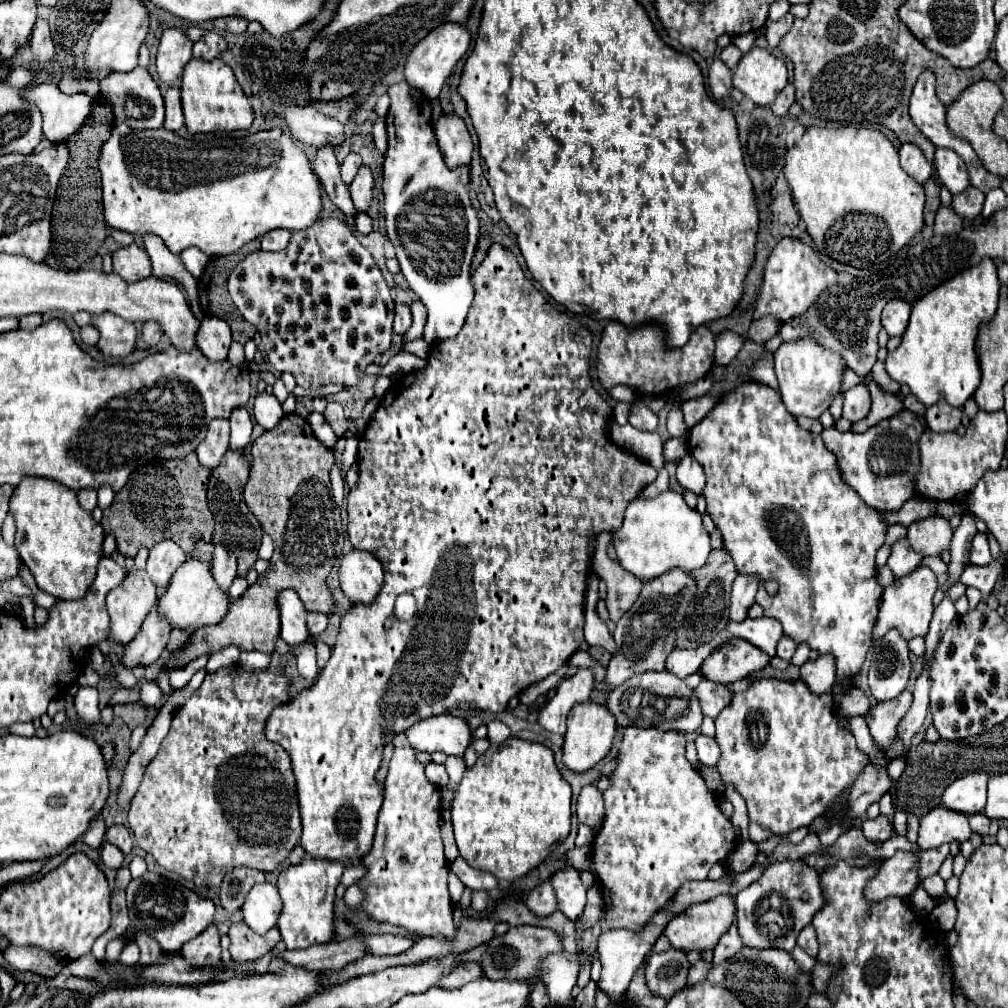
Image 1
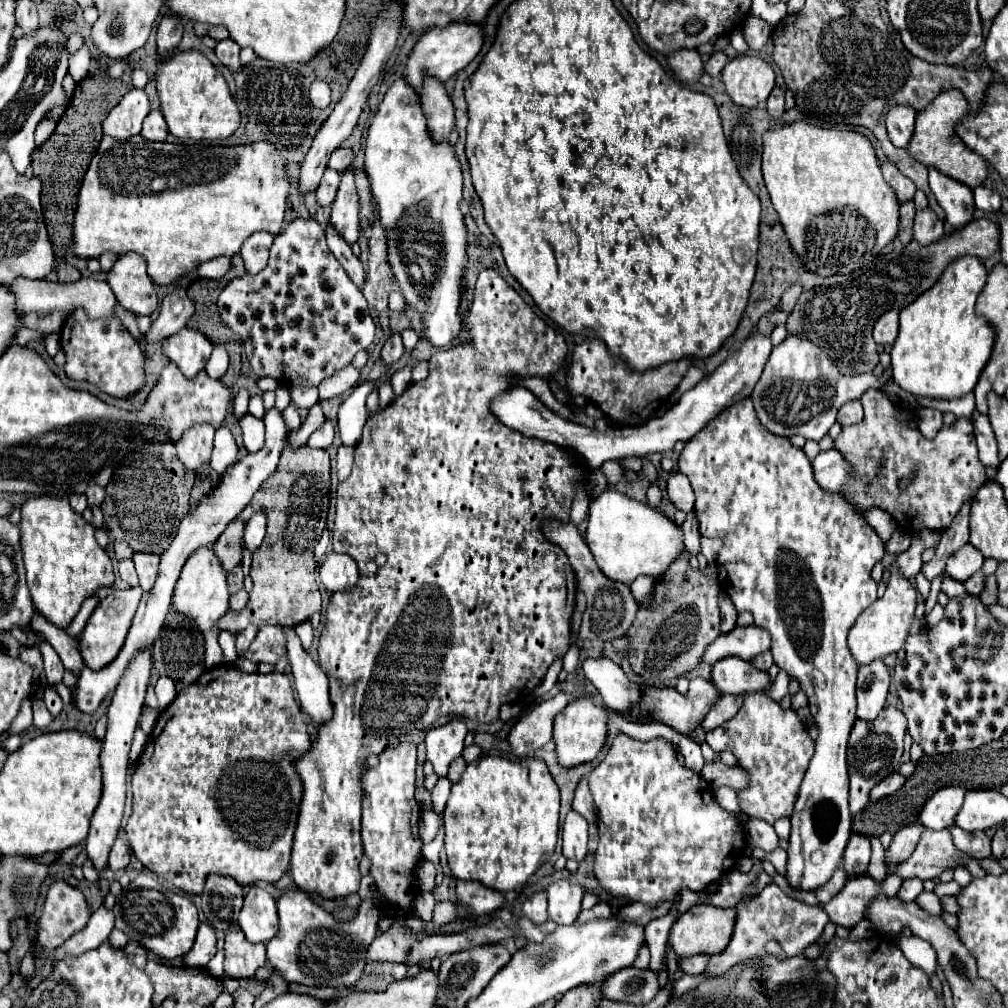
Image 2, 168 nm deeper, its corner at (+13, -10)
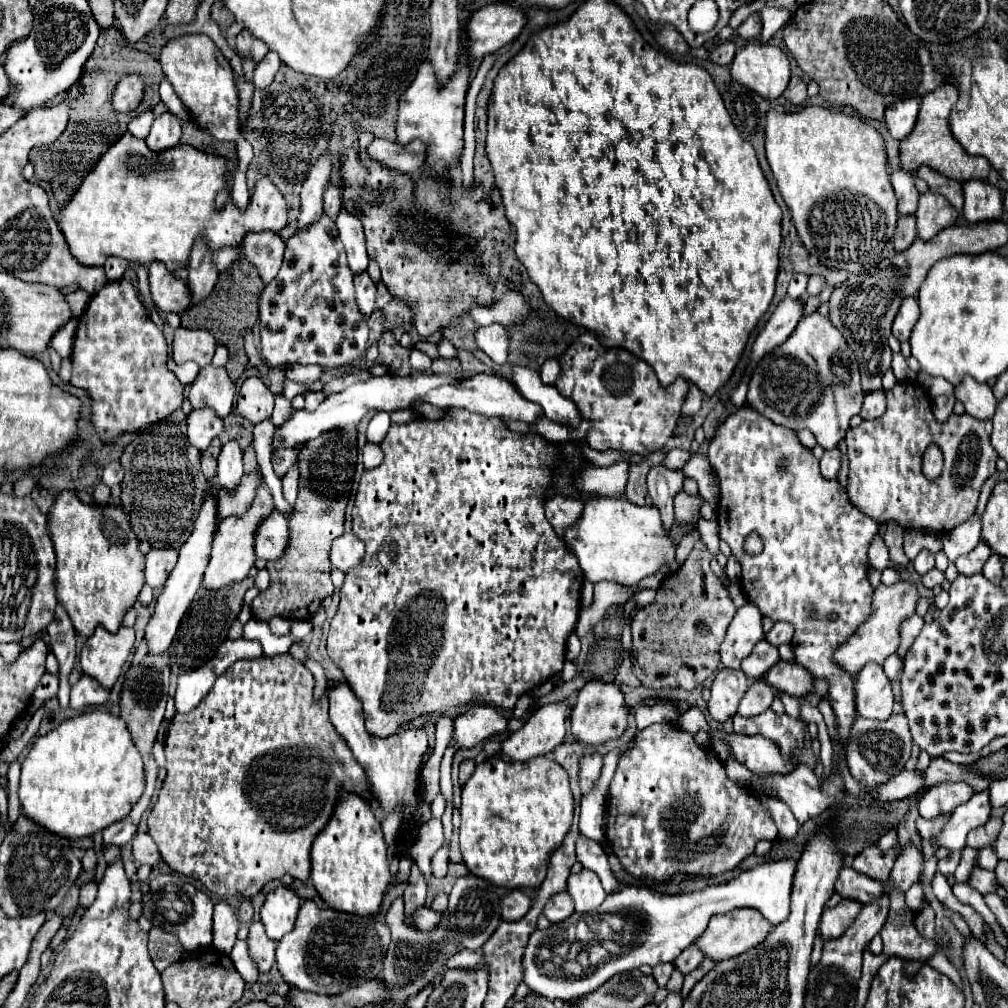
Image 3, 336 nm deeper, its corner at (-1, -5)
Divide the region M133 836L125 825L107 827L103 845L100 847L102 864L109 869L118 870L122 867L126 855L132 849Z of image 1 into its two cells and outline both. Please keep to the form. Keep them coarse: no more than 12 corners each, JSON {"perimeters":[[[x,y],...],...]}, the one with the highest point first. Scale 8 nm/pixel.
{"perimeters":[[[111,825],[104,842],[128,855],[133,836],[125,825]],[[109,842],[100,847],[102,864],[109,869],[122,867],[126,855]]]}

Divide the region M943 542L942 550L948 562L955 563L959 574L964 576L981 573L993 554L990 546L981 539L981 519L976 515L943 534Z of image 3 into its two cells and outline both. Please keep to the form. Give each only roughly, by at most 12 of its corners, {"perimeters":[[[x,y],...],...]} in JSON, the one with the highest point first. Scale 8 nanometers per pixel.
{"perimeters":[[[973,515],[943,534],[948,562],[969,554],[981,539],[981,519]],[[980,539],[972,552],[955,560],[960,575],[981,573],[993,554]]]}

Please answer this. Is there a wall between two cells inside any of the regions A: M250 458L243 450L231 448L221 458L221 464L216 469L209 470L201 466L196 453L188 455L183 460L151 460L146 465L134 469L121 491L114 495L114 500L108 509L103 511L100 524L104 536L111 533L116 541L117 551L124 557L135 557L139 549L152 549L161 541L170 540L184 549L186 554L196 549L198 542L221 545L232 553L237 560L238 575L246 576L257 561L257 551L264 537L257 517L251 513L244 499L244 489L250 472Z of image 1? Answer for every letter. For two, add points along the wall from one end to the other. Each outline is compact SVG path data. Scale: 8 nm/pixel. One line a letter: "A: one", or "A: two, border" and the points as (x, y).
A: two, border (212, 470), (207, 479), (206, 491), (207, 505), (214, 521), (212, 542)

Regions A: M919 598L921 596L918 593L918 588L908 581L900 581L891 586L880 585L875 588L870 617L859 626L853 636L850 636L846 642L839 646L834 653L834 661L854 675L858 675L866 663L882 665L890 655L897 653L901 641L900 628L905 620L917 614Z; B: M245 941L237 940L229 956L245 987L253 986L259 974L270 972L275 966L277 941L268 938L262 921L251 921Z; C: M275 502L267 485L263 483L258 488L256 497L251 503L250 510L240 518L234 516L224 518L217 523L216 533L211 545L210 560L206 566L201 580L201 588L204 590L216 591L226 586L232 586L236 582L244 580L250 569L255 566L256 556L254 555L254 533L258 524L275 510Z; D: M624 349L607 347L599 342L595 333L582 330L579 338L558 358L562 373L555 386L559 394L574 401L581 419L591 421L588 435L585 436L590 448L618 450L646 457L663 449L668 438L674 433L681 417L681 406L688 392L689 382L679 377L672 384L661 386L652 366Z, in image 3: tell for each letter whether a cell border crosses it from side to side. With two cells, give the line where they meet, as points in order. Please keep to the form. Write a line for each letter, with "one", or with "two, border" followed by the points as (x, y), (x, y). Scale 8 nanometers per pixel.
A: one
B: two, border (245, 941), (248, 953), (259, 973)
C: one
D: one

